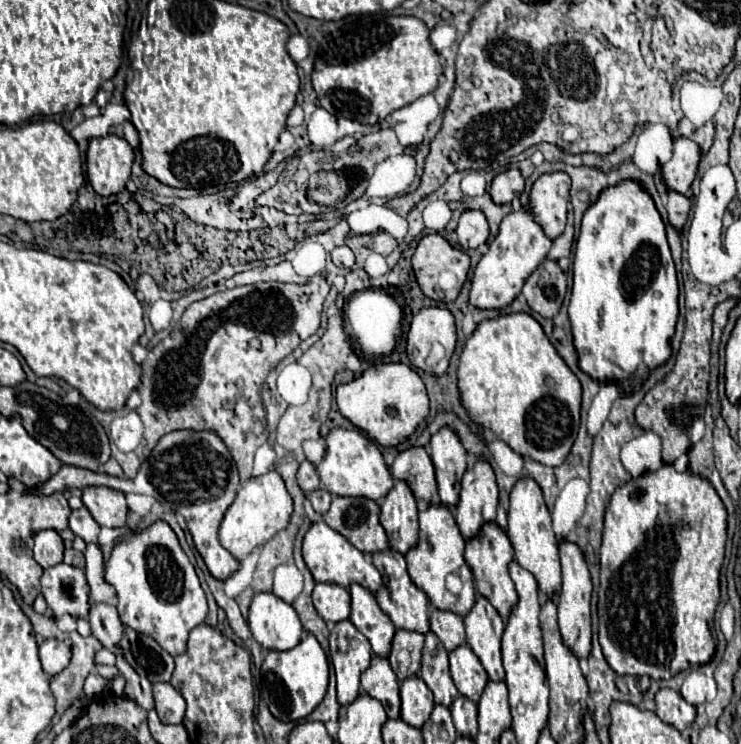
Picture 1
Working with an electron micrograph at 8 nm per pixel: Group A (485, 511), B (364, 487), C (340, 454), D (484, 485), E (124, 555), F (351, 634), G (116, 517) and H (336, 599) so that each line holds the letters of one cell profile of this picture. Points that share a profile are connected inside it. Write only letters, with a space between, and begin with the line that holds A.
A D
B C
E
F
G
H

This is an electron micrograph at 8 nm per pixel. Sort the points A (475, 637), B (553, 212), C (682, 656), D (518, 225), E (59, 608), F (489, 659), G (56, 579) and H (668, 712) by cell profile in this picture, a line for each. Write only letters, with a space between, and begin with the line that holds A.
A F
B
C
D
E G
H

